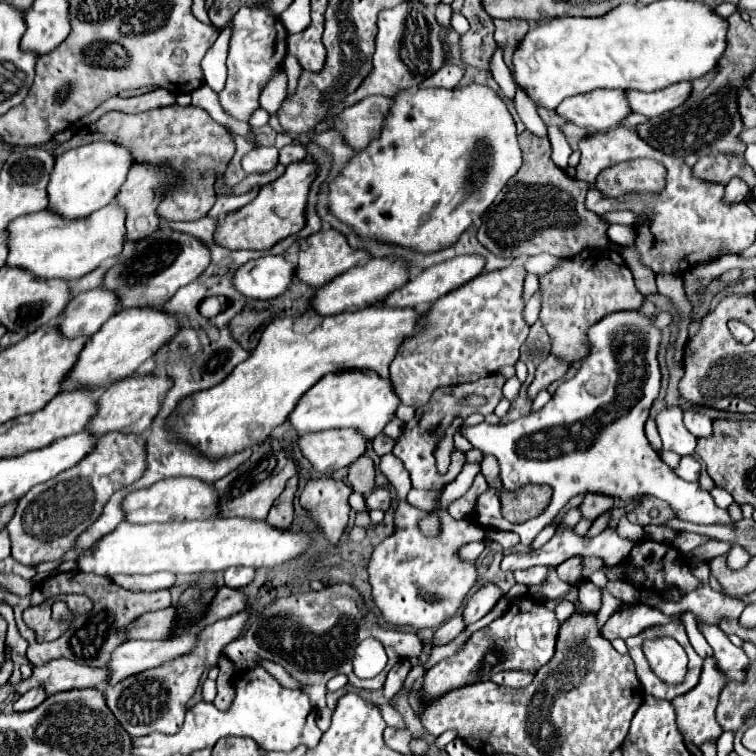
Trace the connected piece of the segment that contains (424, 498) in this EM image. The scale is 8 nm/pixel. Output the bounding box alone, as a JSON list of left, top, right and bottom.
[407,488,442,512]

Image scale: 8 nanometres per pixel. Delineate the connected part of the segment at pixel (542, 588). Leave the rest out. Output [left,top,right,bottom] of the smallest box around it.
[529,568,573,598]

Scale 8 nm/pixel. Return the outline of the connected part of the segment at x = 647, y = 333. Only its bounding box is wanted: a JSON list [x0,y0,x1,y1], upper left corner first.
[461,310,735,546]

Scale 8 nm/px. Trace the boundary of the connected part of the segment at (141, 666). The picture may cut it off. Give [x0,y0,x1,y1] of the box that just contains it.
[105,636,195,686]

